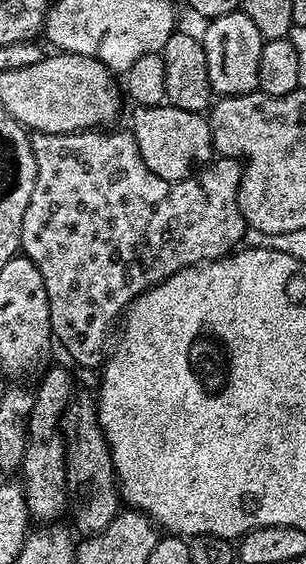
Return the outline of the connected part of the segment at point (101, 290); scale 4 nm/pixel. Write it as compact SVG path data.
M96 128L82 129L78 133L34 133L31 136L32 151L36 155L36 187L32 187L32 199L28 199L28 207L24 211L24 223L20 227L21 252L28 259L32 259L32 263L36 263L36 271L40 271L40 279L44 279L44 291L48 291L50 332L53 340L57 344L58 341L62 344L63 351L80 368L95 368L94 370L103 364L112 330L119 324L130 302L135 301L141 293L148 291L154 285L159 285L164 279L176 275L176 271L186 269L190 265L200 265L203 261L215 261L218 257L225 257L226 254L235 252L243 244L248 228L238 202L238 188L242 182L244 168L241 160L219 156L205 167L191 173L190 176L179 181L169 181L160 179L160 175L152 175L152 171L144 163L138 145L129 132L106 132L110 131Z

